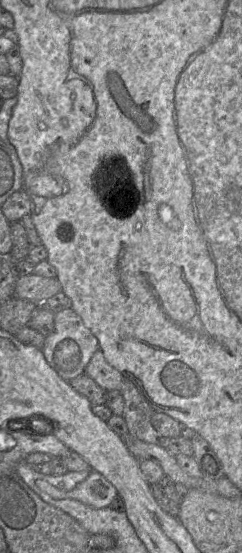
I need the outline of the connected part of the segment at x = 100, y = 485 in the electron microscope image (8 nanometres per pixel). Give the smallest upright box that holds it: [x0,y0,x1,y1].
[67,471,117,509]

